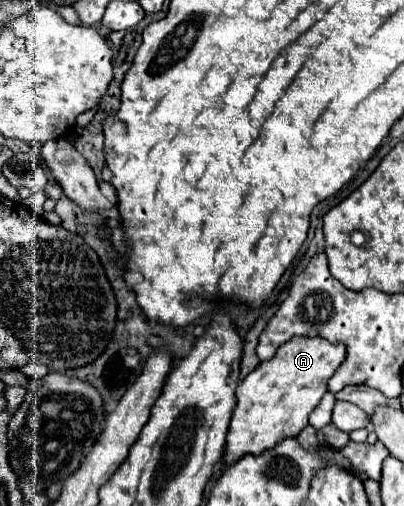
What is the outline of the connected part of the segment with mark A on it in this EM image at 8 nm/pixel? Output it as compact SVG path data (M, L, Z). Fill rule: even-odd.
M291 339L279 347L279 353L259 363L237 387L237 405L227 433L227 445L221 461L233 465L243 455L259 455L271 451L287 437L297 437L307 427L309 413L319 405L327 391L327 379L343 363L345 351L339 345L315 339Z

